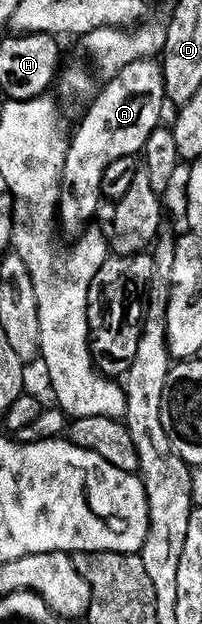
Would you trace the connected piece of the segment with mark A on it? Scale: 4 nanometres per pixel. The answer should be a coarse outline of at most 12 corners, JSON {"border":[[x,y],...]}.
{"border":[[139,59],[103,84],[70,135],[58,227],[76,237],[102,176],[139,156],[166,108],[164,69]]}

